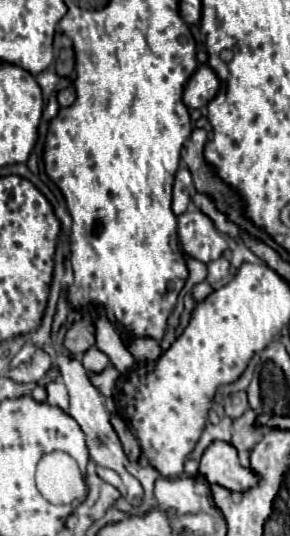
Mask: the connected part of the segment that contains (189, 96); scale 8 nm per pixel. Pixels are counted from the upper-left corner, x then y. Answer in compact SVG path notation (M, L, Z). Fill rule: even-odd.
M200 65L194 71L194 77L190 77L190 81L186 83L186 93L184 93L186 107L198 109L206 105L218 93L218 89L220 89L220 81L216 73L208 65Z

